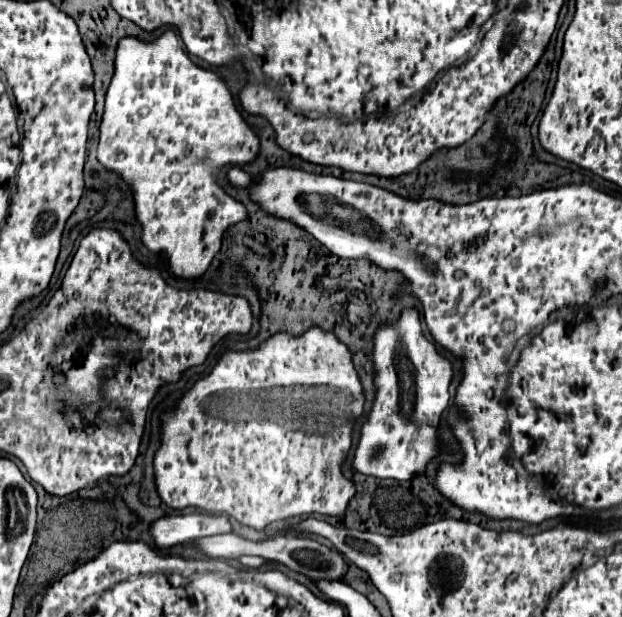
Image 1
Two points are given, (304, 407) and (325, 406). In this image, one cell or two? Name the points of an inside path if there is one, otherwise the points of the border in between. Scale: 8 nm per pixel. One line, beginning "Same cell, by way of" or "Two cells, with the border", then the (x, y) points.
Same cell, by way of (315, 407)

